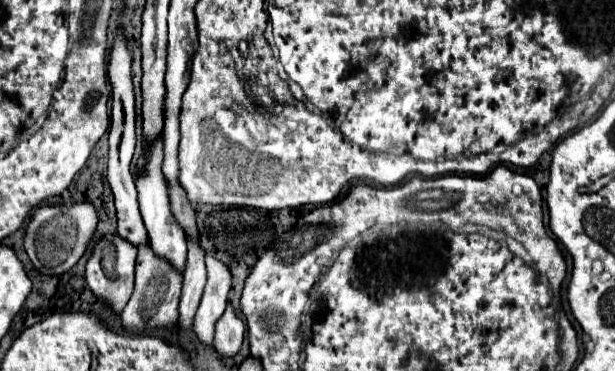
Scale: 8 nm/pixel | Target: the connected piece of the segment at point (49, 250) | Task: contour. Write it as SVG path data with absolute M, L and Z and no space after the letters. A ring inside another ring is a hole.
M76 203L70 207L64 205L38 207L26 229L26 237L24 237L26 253L40 273L46 275L66 273L84 255L86 245L90 243L90 237L96 229L96 223L98 223L98 215L90 203Z

